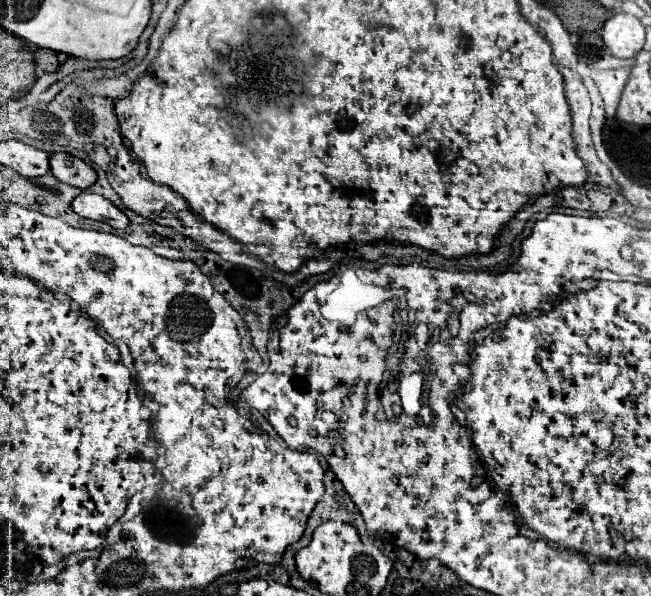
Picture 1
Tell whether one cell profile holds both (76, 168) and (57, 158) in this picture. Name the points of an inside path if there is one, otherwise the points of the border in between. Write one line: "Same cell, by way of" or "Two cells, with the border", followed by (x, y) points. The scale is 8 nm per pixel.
Same cell, by way of (65, 172)

